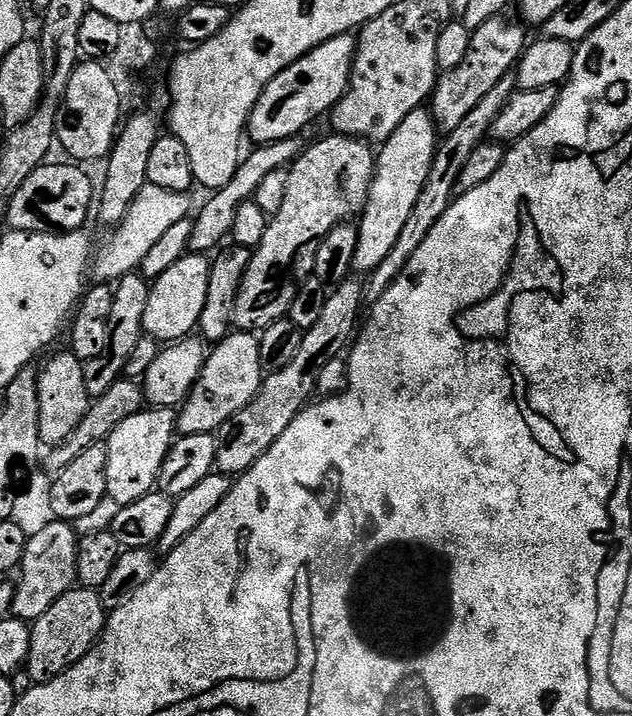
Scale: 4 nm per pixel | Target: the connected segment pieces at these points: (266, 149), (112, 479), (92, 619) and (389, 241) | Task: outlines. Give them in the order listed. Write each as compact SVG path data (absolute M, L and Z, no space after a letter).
M293 138L290 140L279 140L273 144L261 144L253 147L251 149L253 152L250 153L249 156L247 153L247 155L241 159L234 178L230 178L230 182L226 182L226 186L215 189L215 191L209 195L212 197L201 206L200 213L198 213L198 208L192 220L188 252L192 254L215 253L232 235L234 214L238 214L238 206L242 206L242 202L246 202L255 197L258 186L264 181L266 174L270 174L270 170L288 168L289 165L291 165L292 161L295 160L302 151L302 144L299 144L300 142L299 139Z
M145 407L138 414L118 422L107 438L107 492L121 507L137 501L155 489L162 462L178 436L178 416L171 408Z
M73 586L42 618L31 621L30 654L26 670L30 674L33 685L45 684L58 674L70 670L100 641L104 633L104 624L108 621L108 612L104 607L104 600L95 588Z
M417 110L404 119L402 126L394 130L376 152L376 177L372 179L370 194L363 212L358 217L358 250L354 250L353 269L357 273L370 274L390 254L400 231L406 227L418 194L426 186L430 166L436 157L438 129L432 120L431 111Z

